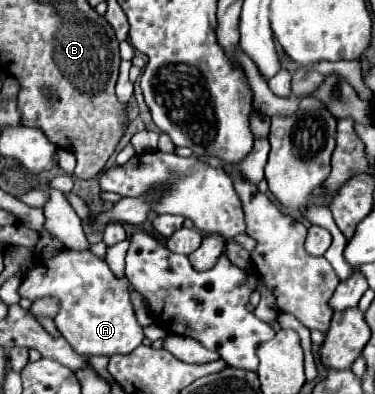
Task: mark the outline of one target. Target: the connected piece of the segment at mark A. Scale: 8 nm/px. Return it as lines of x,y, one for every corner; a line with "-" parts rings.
61,249
57,257
35,261
33,267
23,275
19,295
37,301
41,297
55,297
59,301
59,313
55,315
55,325
59,333
73,345
73,349
79,355
127,355
143,341
143,329
135,319
135,311
129,299
129,281
123,277
115,277
109,269
107,261
103,257
93,255
91,251
73,251
73,249

